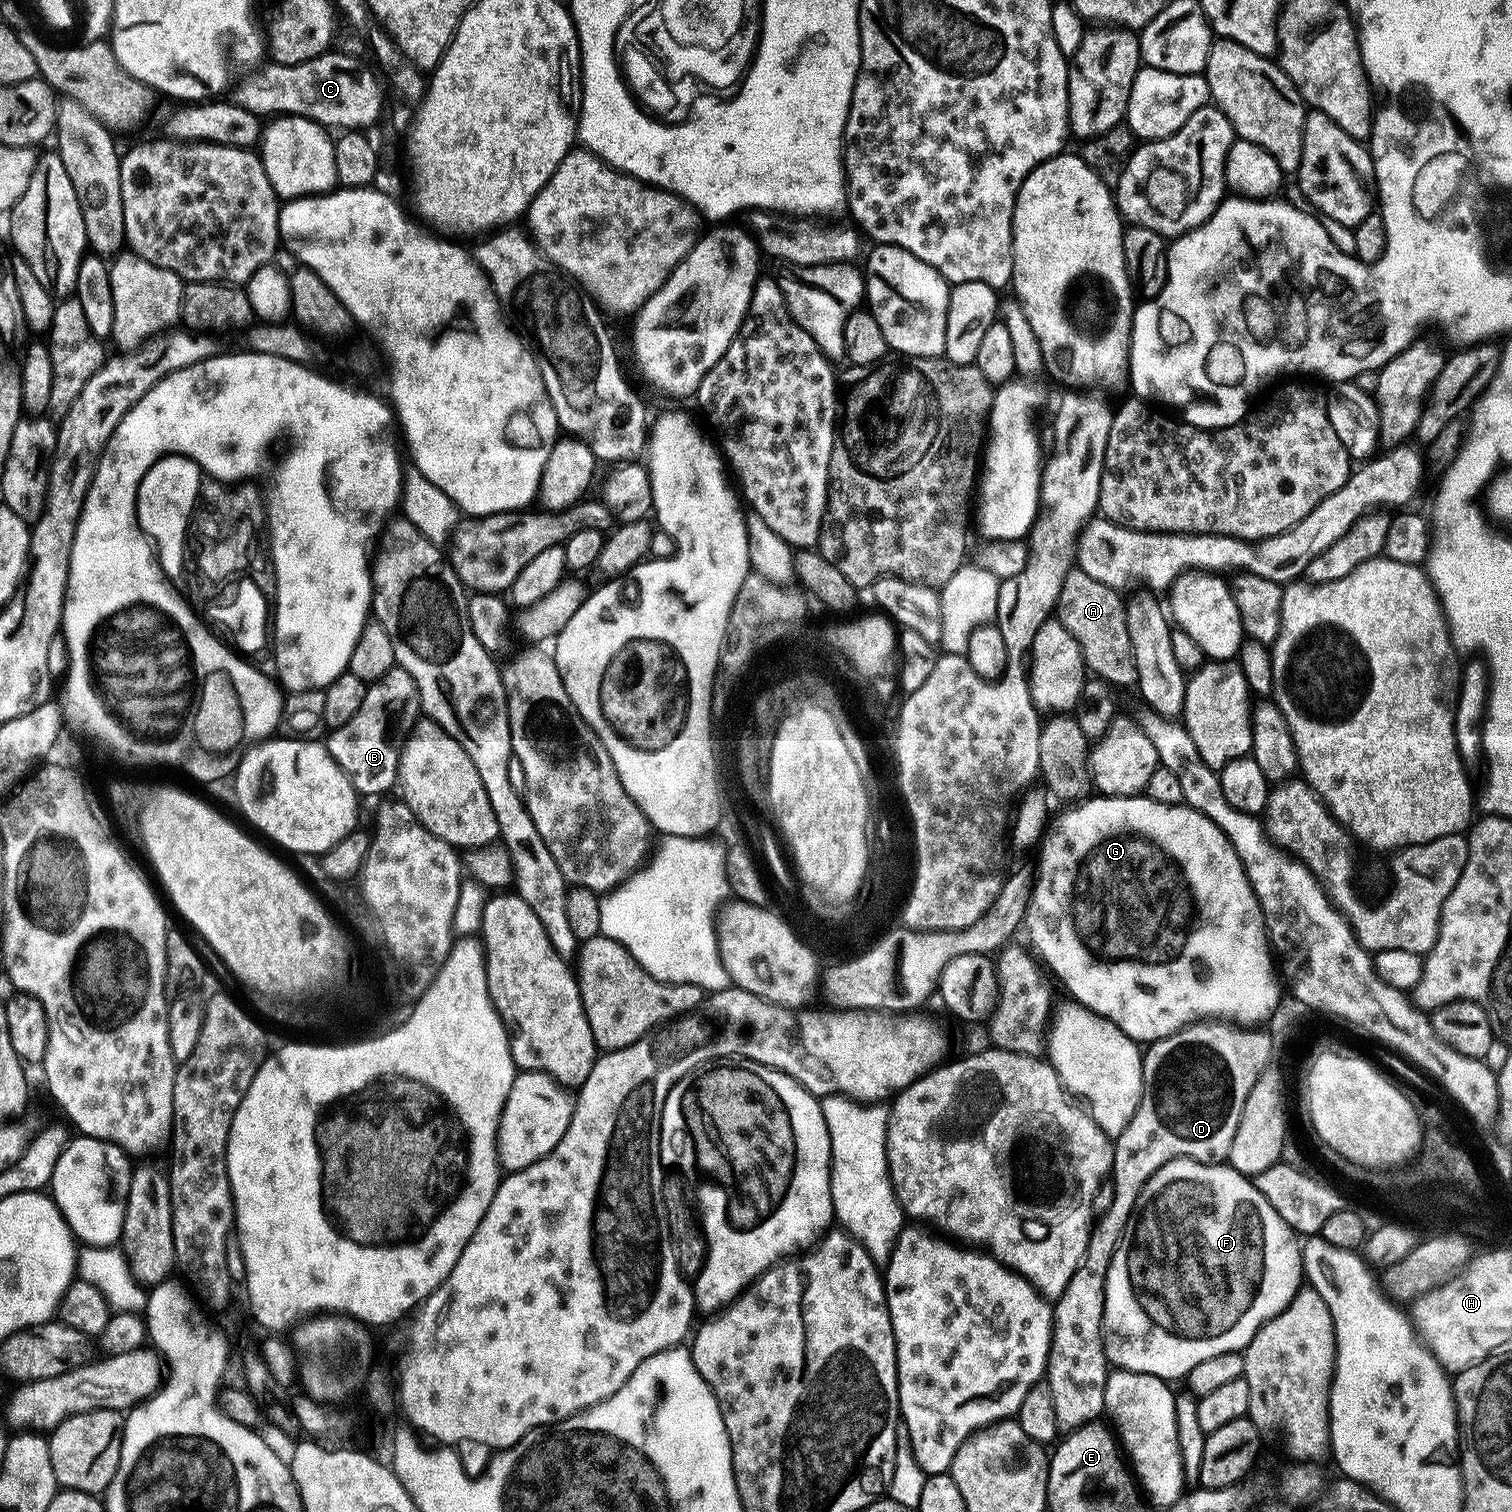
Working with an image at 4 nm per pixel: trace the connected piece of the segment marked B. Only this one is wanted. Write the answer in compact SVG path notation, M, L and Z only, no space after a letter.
M393 666L382 678L368 685L368 693L366 698L362 698L362 707L358 709L358 714L354 714L354 718L350 718L346 726L338 726L327 733L328 753L332 755L334 762L338 762L357 793L364 795L365 792L368 796L376 796L379 792L390 791L391 788L393 791L400 774L400 719L407 708L412 722L421 719L422 709L420 698L416 695L414 678L410 678L406 670Z

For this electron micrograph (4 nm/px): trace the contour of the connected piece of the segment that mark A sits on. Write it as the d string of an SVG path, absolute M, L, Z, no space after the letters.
M1073 566L1066 574L1056 600L1055 615L1066 630L1074 634L1084 655L1084 667L1089 673L1105 680L1109 686L1137 683L1136 661L1132 658L1132 643L1128 629L1128 614L1125 601L1115 588L1090 578L1079 566Z

